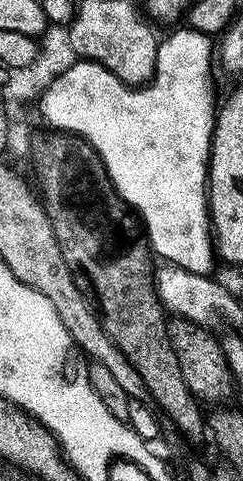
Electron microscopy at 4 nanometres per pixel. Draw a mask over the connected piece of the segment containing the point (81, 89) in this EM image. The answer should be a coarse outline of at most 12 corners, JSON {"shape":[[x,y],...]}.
{"shape":[[216,43],[148,85],[78,61],[36,107],[94,146],[159,260],[215,274]]}

